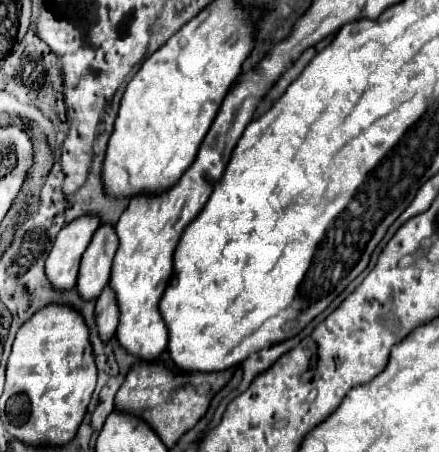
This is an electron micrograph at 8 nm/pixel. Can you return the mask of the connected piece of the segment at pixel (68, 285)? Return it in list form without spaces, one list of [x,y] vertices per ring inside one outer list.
[[[85,215],[59,231],[57,241],[45,261],[45,273],[55,291],[69,291],[75,287],[79,261],[97,227],[97,217]]]

